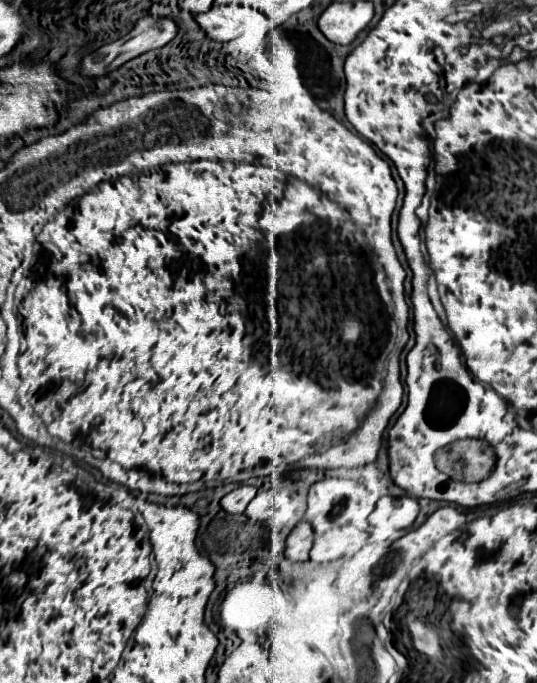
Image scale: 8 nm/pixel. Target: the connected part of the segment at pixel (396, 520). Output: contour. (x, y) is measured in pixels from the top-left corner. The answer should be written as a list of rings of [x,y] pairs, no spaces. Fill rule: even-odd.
[[[384,496],[378,500],[378,508],[370,516],[370,524],[378,530],[404,530],[410,528],[420,514],[418,500],[410,496]]]

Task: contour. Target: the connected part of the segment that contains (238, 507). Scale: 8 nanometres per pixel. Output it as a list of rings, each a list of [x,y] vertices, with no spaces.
[[[242,484],[240,488],[236,488],[236,490],[232,490],[232,492],[228,492],[228,494],[224,496],[222,502],[220,502],[220,506],[222,506],[226,512],[230,512],[230,514],[242,514],[242,512],[246,510],[248,502],[256,496],[256,492],[258,492],[256,486]]]

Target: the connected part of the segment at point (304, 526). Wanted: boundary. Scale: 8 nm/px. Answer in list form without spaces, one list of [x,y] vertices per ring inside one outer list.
[[[304,520],[298,522],[296,528],[290,532],[290,536],[286,540],[284,554],[294,562],[308,560],[314,538],[316,538],[316,532],[312,530],[312,526],[308,526],[308,522],[304,522]]]

